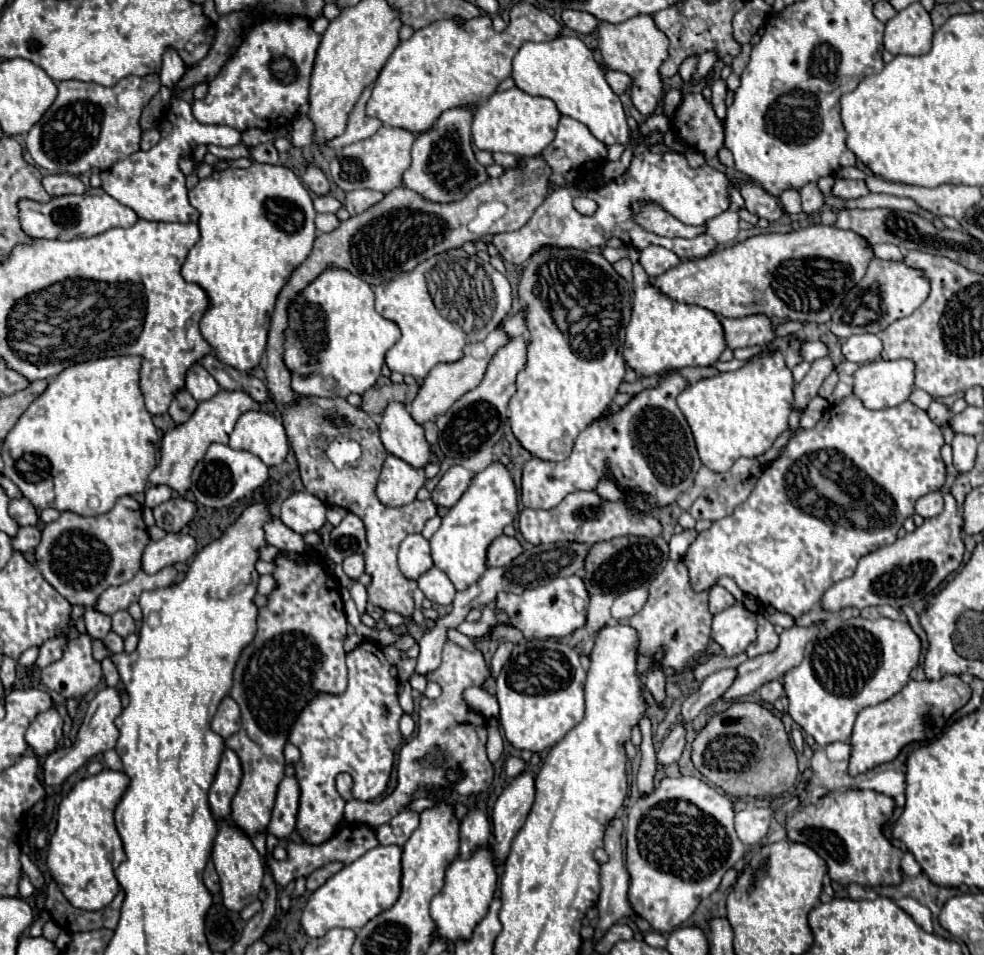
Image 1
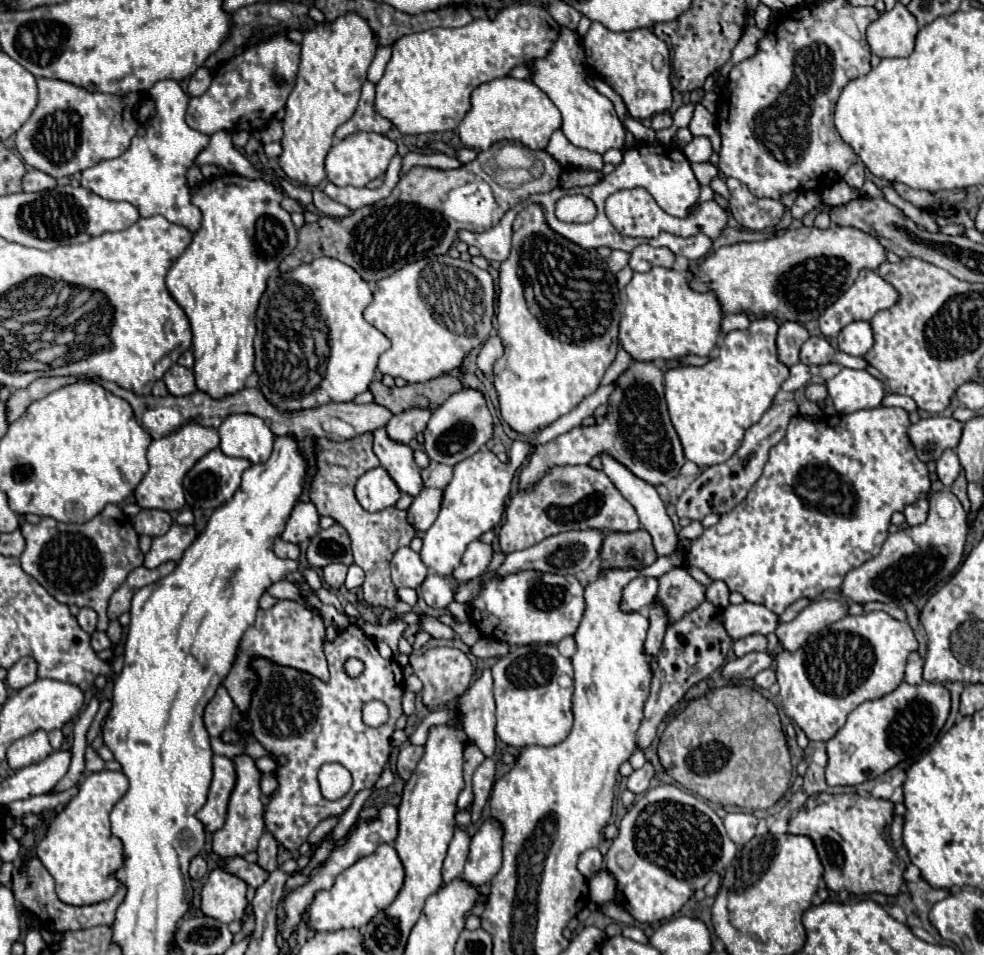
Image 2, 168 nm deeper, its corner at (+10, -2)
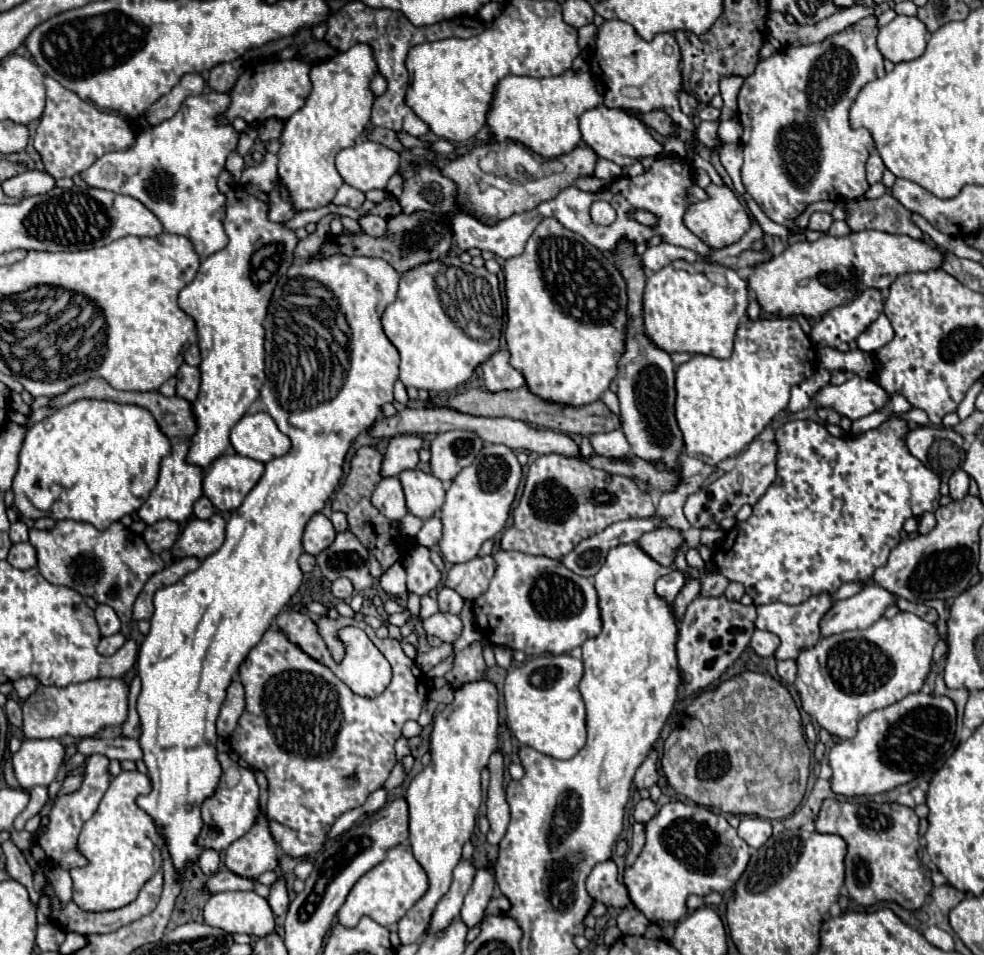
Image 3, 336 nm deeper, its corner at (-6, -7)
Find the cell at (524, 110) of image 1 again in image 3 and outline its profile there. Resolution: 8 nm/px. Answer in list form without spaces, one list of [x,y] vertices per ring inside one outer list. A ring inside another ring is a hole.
[[[566,71],[558,77],[504,77],[492,95],[486,123],[496,141],[516,139],[544,159],[556,159],[572,151],[580,141],[578,117],[582,111],[602,105],[602,95],[594,87],[592,73]]]

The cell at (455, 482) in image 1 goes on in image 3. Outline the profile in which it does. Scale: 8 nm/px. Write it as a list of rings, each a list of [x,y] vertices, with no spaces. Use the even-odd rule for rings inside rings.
[[[434,515],[434,517],[424,519],[424,525],[418,531],[416,541],[424,547],[434,547],[440,541],[440,537],[442,537],[442,521],[438,515]]]

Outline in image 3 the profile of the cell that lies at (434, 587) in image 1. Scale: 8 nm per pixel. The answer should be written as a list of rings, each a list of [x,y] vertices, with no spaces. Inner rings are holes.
[[[440,587],[438,591],[438,605],[440,605],[440,611],[444,613],[454,613],[454,615],[460,615],[462,607],[464,607],[464,599],[450,587]]]

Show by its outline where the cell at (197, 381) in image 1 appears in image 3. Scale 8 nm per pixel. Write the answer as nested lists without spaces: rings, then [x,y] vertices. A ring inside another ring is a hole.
[[[182,365],[178,371],[178,385],[176,385],[176,395],[184,397],[188,401],[194,401],[200,391],[200,369]]]

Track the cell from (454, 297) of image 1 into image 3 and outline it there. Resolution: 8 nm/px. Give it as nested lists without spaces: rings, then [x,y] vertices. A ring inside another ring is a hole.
[[[448,255],[440,261],[424,263],[424,267],[416,267],[416,271],[408,271],[408,275],[400,277],[396,301],[388,305],[382,315],[384,333],[400,353],[400,381],[406,387],[426,391],[450,391],[468,381],[474,369],[498,349],[502,315],[498,277],[488,273],[486,267],[478,269],[462,263],[456,255]]]

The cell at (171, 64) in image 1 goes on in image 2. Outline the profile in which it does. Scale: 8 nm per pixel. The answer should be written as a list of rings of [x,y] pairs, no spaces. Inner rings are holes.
[[[160,80],[160,82],[156,82],[152,86],[152,90],[150,90],[150,98],[156,104],[156,116],[146,126],[142,126],[138,130],[136,138],[132,138],[132,142],[130,142],[130,148],[118,158],[98,162],[96,166],[90,166],[88,170],[84,170],[82,178],[80,178],[80,184],[84,188],[92,190],[94,194],[106,198],[106,200],[126,200],[126,202],[134,204],[142,218],[150,218],[150,216],[160,214],[166,220],[170,220],[172,224],[180,224],[180,226],[188,228],[190,232],[196,232],[200,228],[202,214],[200,214],[200,210],[196,206],[192,206],[192,192],[190,192],[190,186],[186,182],[186,172],[194,166],[196,156],[208,146],[210,136],[206,136],[206,134],[202,134],[198,130],[192,130],[186,124],[184,114],[186,114],[190,96],[180,88],[180,84],[176,80]]]

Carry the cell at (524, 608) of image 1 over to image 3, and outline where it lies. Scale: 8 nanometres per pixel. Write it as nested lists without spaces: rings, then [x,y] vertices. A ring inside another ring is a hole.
[[[502,549],[494,551],[492,557],[498,563],[496,575],[492,577],[488,591],[474,603],[474,621],[482,637],[488,639],[492,645],[520,649],[528,657],[538,657],[542,653],[560,655],[560,653],[570,653],[574,647],[580,647],[586,639],[596,637],[600,633],[602,619],[600,619],[598,595],[590,579],[572,573],[560,561],[548,557],[534,557],[520,551],[502,551]]]

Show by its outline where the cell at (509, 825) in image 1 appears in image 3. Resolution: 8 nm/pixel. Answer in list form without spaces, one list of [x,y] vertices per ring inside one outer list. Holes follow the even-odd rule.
[[[490,867],[478,869],[474,883],[464,899],[462,913],[460,913],[464,923],[468,923],[468,927],[474,927],[478,921],[484,919],[484,909],[492,897],[494,885],[496,885],[496,879],[494,879],[494,873],[490,871]]]

